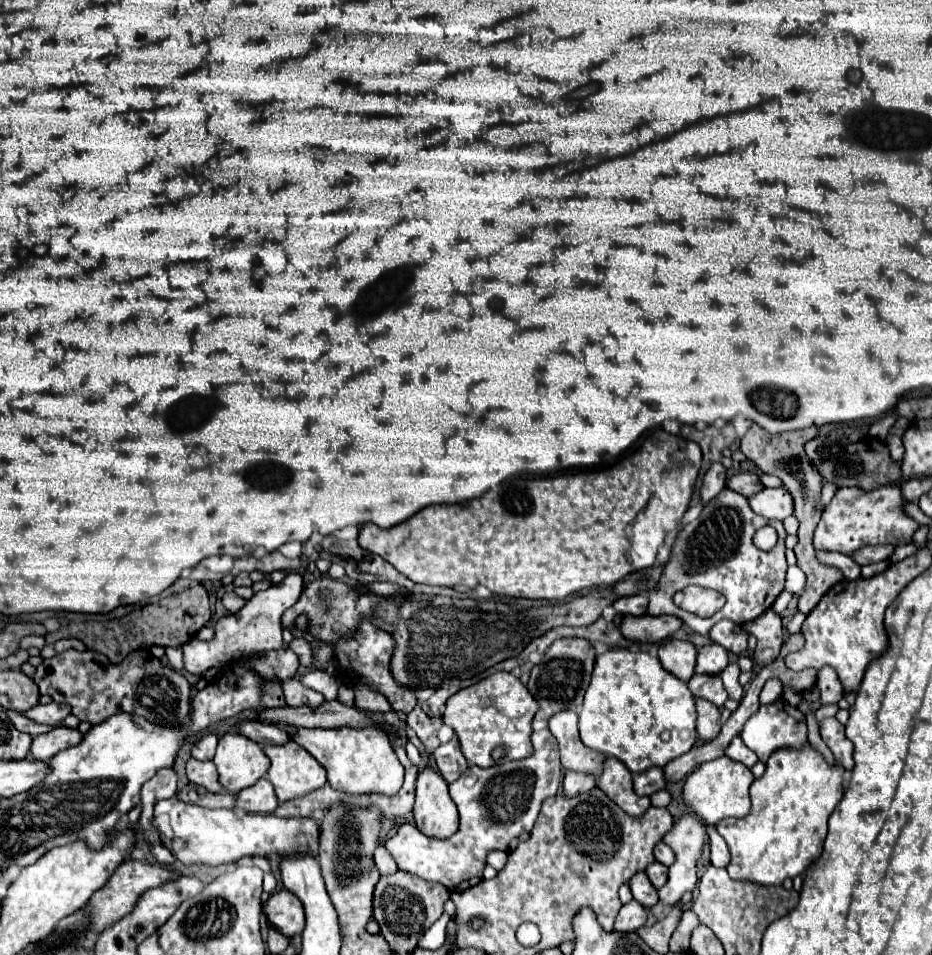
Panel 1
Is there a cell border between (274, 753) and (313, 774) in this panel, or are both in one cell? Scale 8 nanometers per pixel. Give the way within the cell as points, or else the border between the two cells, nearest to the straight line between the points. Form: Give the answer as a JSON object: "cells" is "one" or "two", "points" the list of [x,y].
{"cells":"one","points":[[299,761],[311,774]]}

